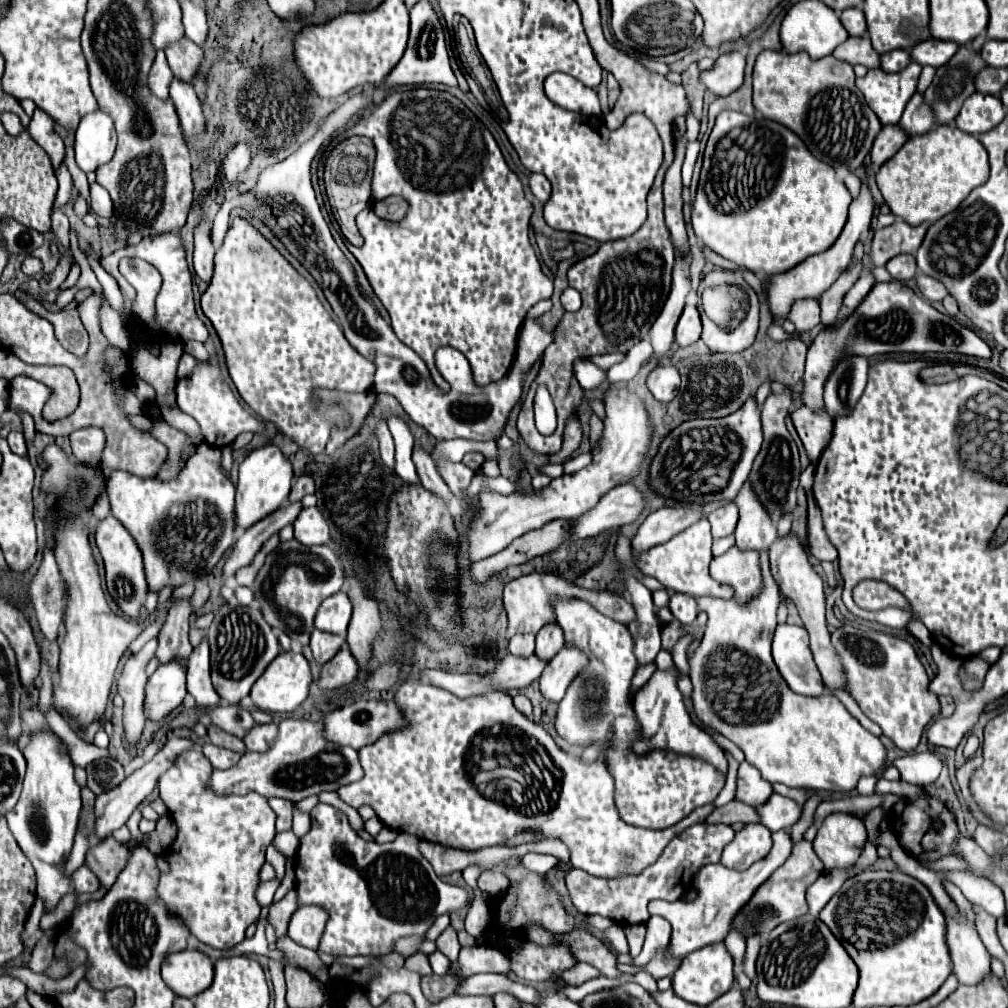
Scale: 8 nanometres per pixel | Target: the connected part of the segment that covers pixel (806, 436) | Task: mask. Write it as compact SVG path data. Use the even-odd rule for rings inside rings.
M800 406L796 412L792 412L792 422L798 430L798 436L810 456L812 462L816 462L820 458L820 454L824 452L824 448L828 446L826 442L832 438L832 418L828 416L828 412L812 412L806 406Z

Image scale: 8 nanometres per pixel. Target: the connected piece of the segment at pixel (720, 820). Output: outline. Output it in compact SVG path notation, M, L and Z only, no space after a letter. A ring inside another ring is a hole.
M728 802L724 804L722 808L716 808L708 818L706 818L708 824L732 824L732 822L742 822L742 824L748 824L748 822L760 822L760 818L756 816L756 810L748 804L742 804L742 802Z

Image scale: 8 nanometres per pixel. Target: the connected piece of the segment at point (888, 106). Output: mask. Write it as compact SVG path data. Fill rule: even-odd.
M916 62L908 64L908 68L896 74L888 74L876 68L868 70L864 78L856 78L856 86L884 126L898 124L906 102L916 92L920 72L922 66Z

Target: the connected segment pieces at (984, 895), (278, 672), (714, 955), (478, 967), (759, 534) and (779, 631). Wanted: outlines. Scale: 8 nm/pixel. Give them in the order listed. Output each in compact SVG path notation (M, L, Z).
M944 870L942 878L956 884L970 902L980 904L992 916L996 916L996 918L1004 916L1004 912L1006 912L1004 894L994 882L980 878L976 874L970 874L970 872L950 872L950 870Z
M288 650L276 656L272 664L268 664L268 668L264 670L264 676L260 676L260 680L256 680L256 684L252 686L250 698L264 712L292 712L306 700L310 680L312 678L310 678L308 660L300 652Z
M716 942L710 946L704 946L692 954L688 954L678 972L672 976L672 990L676 996L680 996L686 1002L698 1004L698 1006L708 1006L716 998L720 998L724 992L730 990L734 984L734 974L732 974L732 956L728 954L724 942Z
M482 944L480 948L462 948L458 954L458 960L450 962L450 976L472 976L478 972L498 972L508 974L510 972L510 960L492 948L490 944Z
M748 480L740 488L734 502L740 510L740 520L736 526L736 546L740 550L768 550L770 544L778 538L776 526L772 524L768 512L760 508L760 502L756 500L756 494L752 492L752 484L748 484Z
M778 624L772 642L772 656L792 692L812 698L824 694L822 676L814 664L806 628Z

